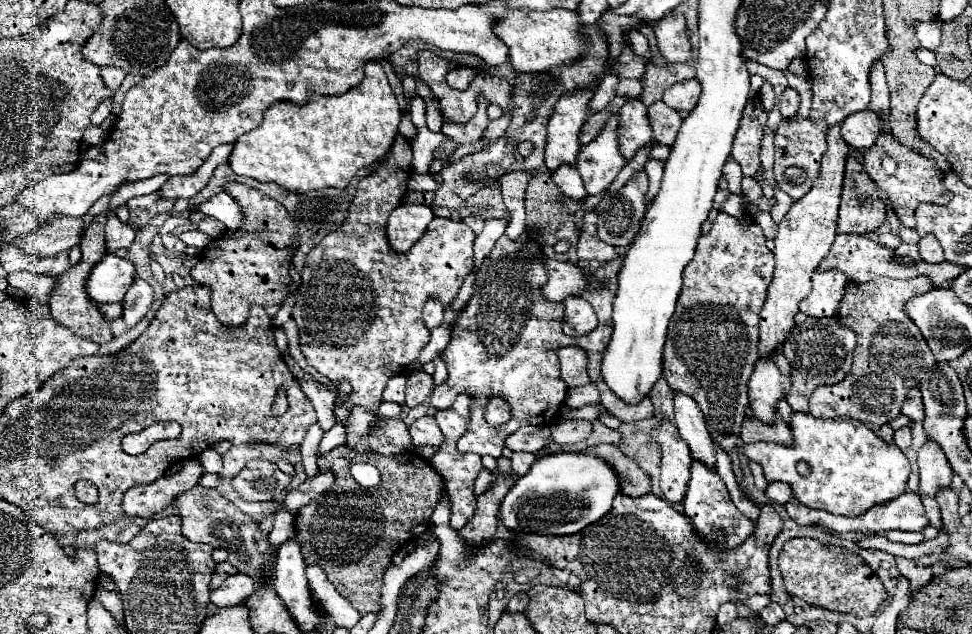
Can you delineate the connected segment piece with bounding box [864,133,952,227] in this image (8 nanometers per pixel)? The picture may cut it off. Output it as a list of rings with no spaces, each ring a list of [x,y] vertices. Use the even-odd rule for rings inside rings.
[[[880,133],[878,141],[870,147],[868,155],[864,157],[864,167],[866,167],[868,175],[874,179],[874,183],[884,191],[886,203],[892,207],[892,211],[896,213],[896,217],[900,219],[900,223],[906,225],[906,227],[914,227],[914,209],[920,203],[946,205],[952,199],[952,193],[946,189],[944,175],[940,173],[940,169],[936,167],[936,163],[932,159],[926,159],[926,157],[922,157],[922,155],[906,149],[890,133]],[[884,153],[888,153],[898,163],[898,169],[896,169],[894,175],[886,175],[884,169],[882,169],[882,165],[880,165],[880,157]]]

